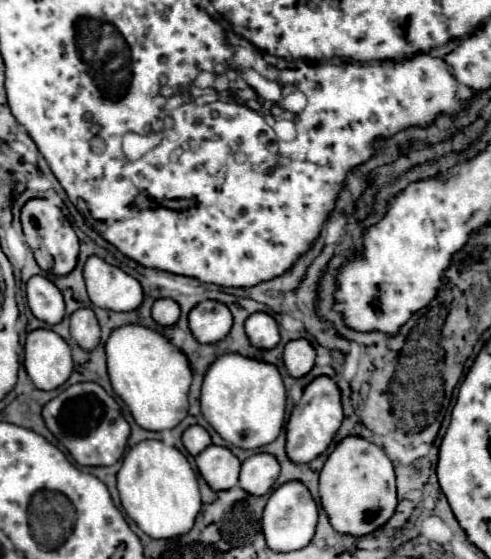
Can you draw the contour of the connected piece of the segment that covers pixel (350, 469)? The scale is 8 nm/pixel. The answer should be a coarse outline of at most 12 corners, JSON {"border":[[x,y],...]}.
{"border":[[344,437],[320,471],[332,527],[360,537],[398,503],[384,449]]}

